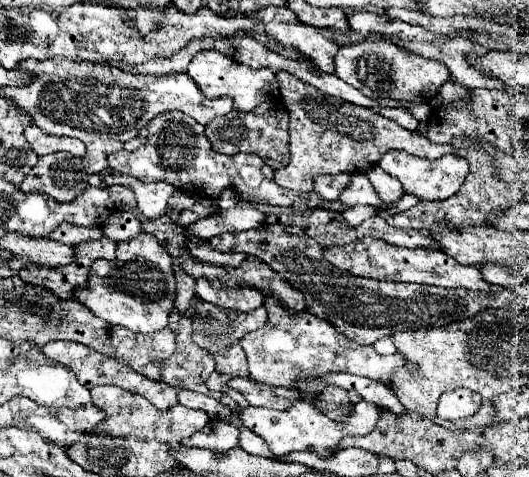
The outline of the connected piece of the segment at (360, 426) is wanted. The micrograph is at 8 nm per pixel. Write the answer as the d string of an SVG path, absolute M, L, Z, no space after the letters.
M297 400L285 412L271 410L271 408L253 408L253 406L249 406L249 408L243 408L243 412L239 416L241 416L241 422L249 430L253 430L257 436L261 436L265 440L265 444L271 448L271 452L277 458L287 456L287 454L291 454L295 450L315 450L317 456L327 458L331 452L335 452L339 448L339 442L343 438L369 434L375 428L381 414L383 414L383 408L379 408L377 404L371 404L367 400L359 400L357 402L357 412L349 420L335 422L329 416L321 414L311 402Z

